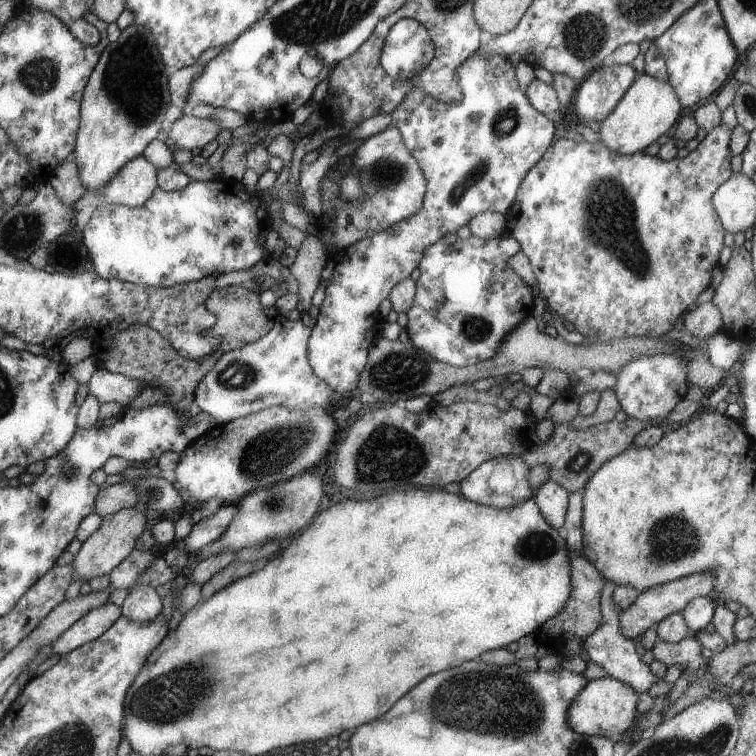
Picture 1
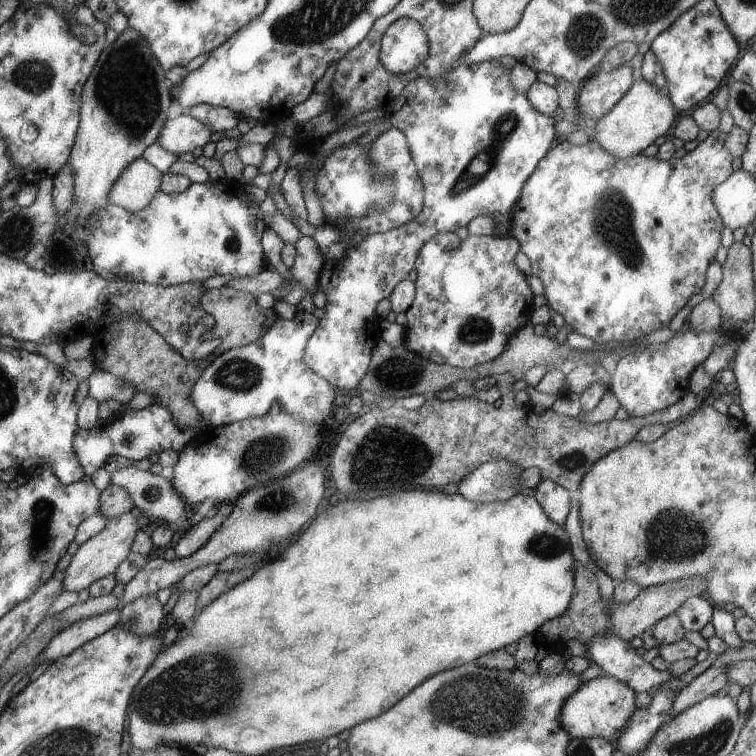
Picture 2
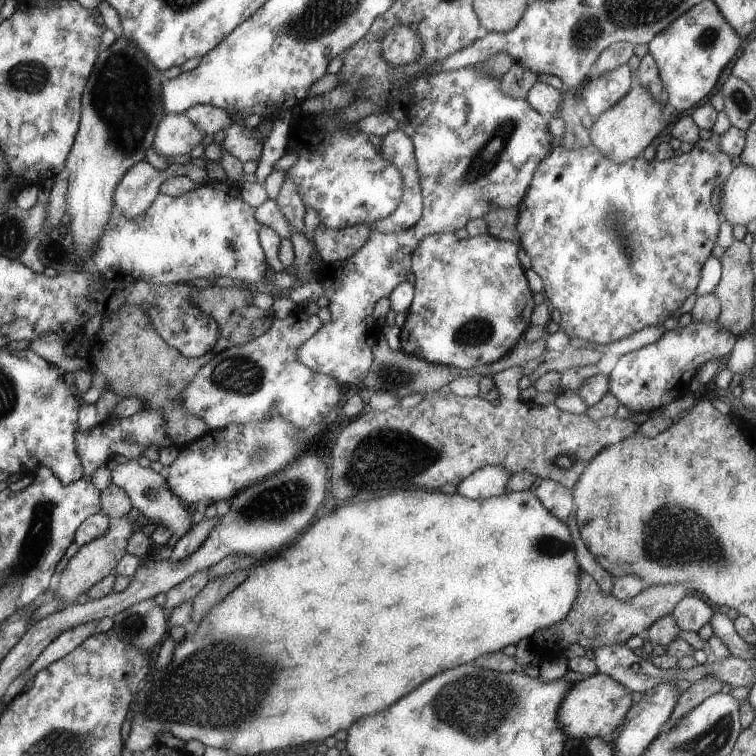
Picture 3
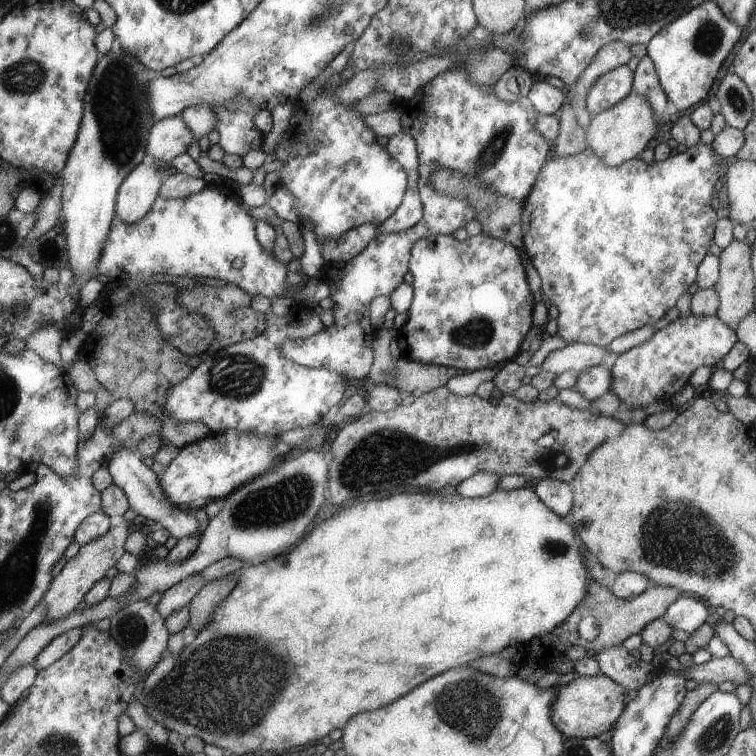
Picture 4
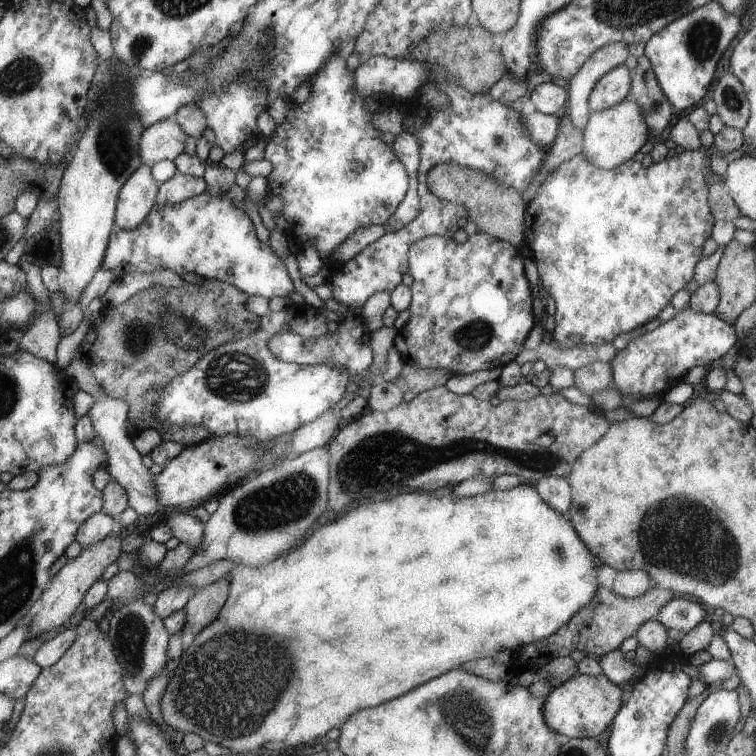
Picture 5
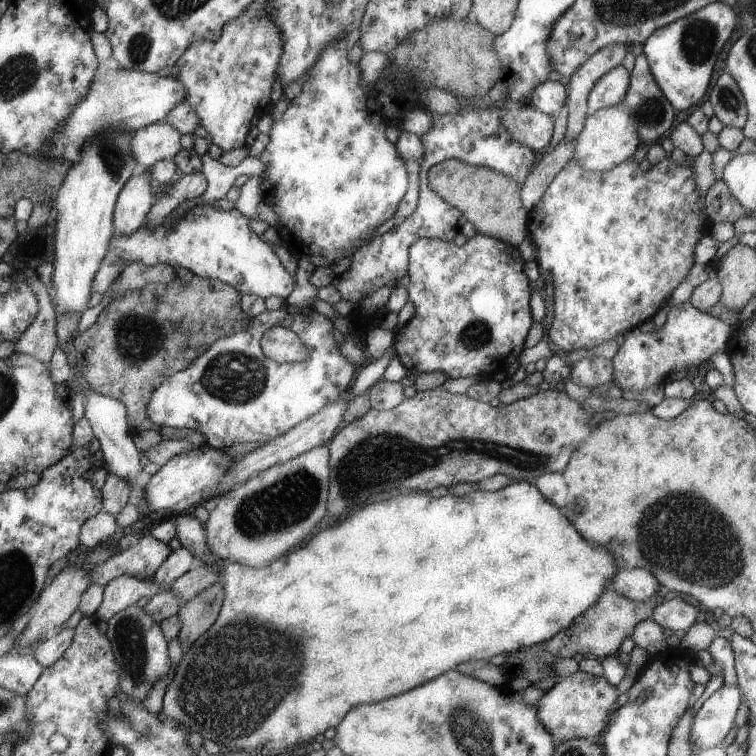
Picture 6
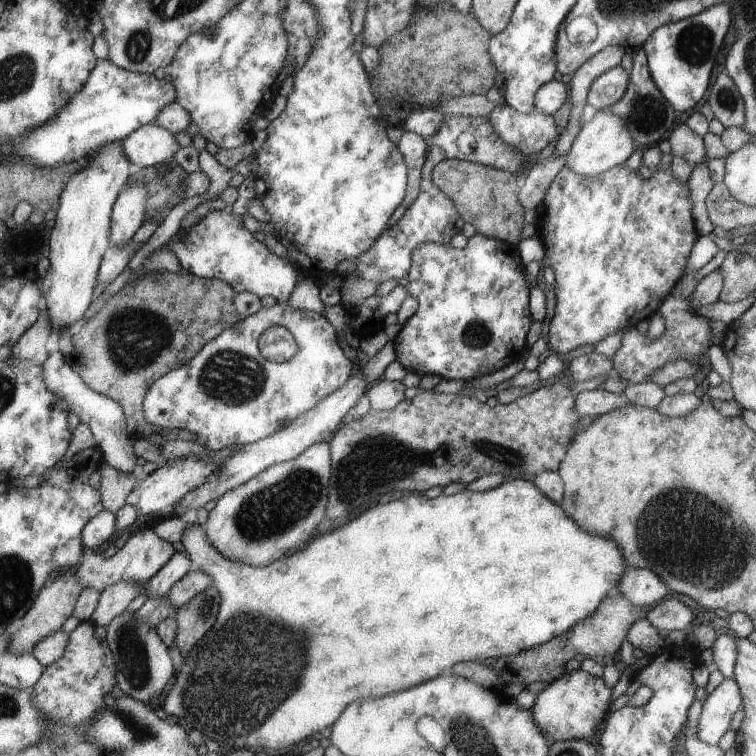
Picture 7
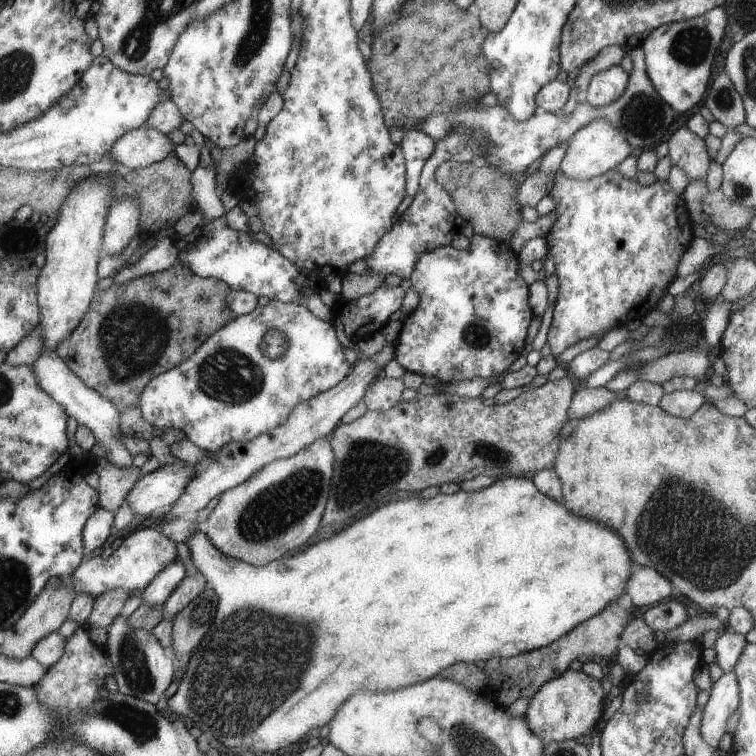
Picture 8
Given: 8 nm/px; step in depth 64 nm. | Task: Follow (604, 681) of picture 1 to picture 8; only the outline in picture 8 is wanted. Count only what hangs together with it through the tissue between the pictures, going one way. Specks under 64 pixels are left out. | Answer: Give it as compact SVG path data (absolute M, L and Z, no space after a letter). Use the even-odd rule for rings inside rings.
M573 671L556 676L548 680L530 699L528 710L525 712L527 720L535 733L544 742L565 741L566 738L591 738L594 726L598 724L604 708L604 688L595 677L588 676L584 671Z

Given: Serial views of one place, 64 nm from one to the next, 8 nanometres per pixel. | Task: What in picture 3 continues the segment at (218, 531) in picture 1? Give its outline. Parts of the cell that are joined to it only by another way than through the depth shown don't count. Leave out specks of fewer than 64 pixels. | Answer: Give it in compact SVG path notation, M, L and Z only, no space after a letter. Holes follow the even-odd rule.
M229 501L215 502L215 505L219 513L213 518L204 518L199 523L194 524L183 537L180 537L172 549L170 560L179 561L188 558L204 544L204 540L210 536L210 532L216 526L218 519L221 519L230 510Z

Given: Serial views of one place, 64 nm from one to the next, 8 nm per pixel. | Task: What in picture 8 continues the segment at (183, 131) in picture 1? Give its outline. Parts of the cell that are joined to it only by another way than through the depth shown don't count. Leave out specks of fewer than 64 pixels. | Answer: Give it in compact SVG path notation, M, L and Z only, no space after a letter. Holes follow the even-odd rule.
M147 124L127 132L110 150L110 158L121 169L146 168L164 160L175 151L167 134L150 128Z

